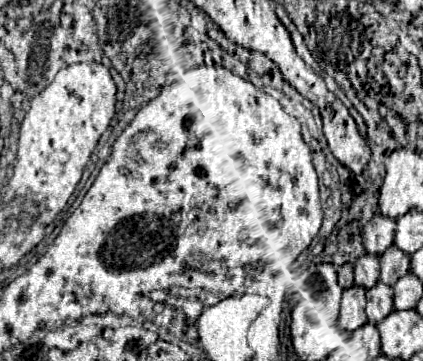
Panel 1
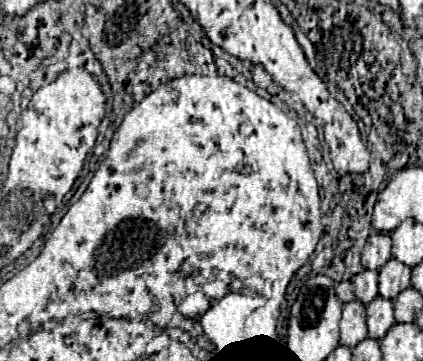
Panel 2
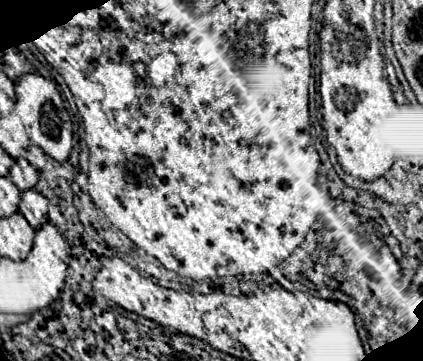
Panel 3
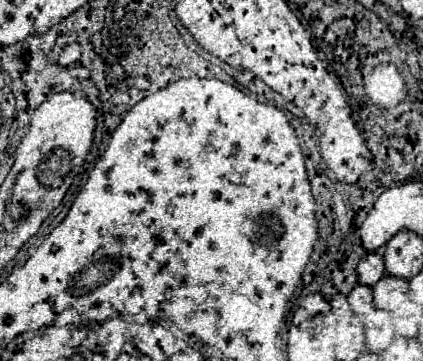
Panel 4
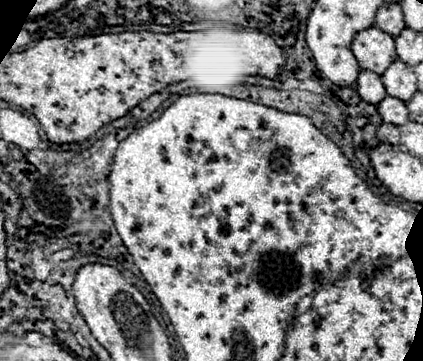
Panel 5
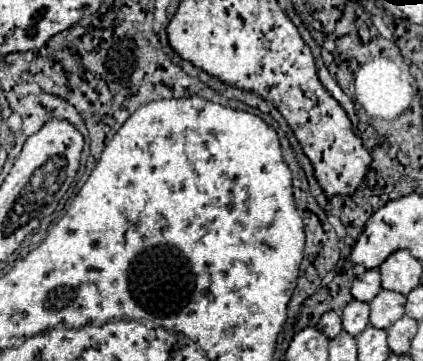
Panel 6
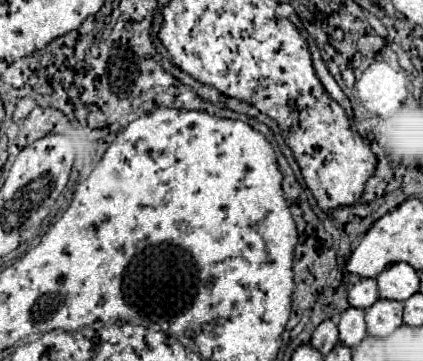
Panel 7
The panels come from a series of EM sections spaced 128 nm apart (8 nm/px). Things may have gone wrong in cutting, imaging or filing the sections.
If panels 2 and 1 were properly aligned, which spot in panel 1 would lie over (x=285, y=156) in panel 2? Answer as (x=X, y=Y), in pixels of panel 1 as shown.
(x=283, y=152)

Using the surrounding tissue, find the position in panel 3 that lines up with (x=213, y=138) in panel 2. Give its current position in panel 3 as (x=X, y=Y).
(x=237, y=219)

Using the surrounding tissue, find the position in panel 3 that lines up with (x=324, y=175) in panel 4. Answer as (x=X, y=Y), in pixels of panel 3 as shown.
(x=125, y=252)

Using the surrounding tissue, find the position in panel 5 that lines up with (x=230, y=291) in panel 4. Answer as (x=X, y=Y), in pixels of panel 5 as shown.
(x=318, y=216)

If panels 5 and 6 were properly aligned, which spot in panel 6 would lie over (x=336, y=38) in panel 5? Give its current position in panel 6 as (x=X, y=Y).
(x=395, y=224)

